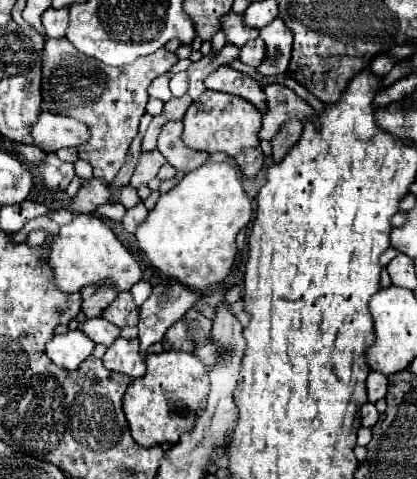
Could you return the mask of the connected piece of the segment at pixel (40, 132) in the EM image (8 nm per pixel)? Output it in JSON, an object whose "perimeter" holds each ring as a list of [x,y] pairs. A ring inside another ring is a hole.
{"perimeter":[[[41,112],[39,122],[31,126],[31,136],[33,146],[43,152],[55,152],[59,148],[79,146],[81,142],[85,142],[85,138],[89,138],[89,130],[85,124],[73,118]]]}

